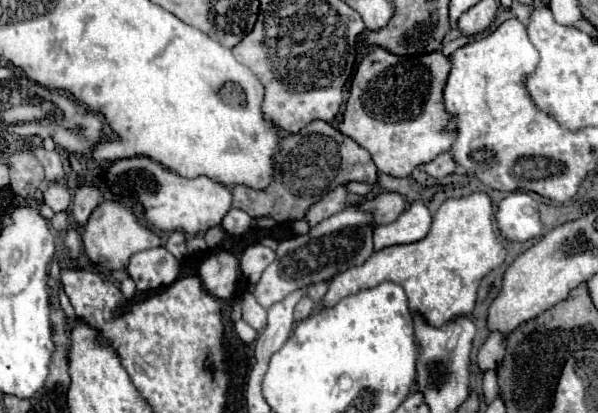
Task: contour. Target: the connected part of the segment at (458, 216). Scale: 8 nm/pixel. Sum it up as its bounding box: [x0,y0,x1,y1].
[322,193,506,327]

